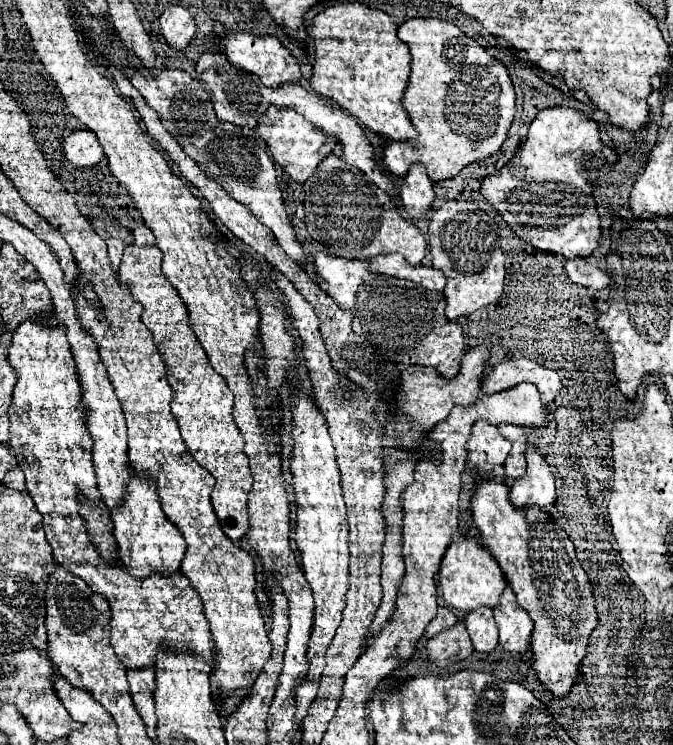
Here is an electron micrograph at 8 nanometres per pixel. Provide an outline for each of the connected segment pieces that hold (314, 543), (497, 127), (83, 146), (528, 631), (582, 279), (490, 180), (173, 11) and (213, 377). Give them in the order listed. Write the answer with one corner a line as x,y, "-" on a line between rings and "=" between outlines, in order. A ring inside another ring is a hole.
292,388
294,402
290,404
294,414
294,452
292,452
292,476
294,476
294,494
298,502
298,518
296,518
296,546
302,558
304,576
312,588
312,596
316,602
314,610
314,626
308,648
308,674
296,686
296,716
294,720
300,724
304,714
308,712
312,700
318,694
320,674
326,666
324,650
330,646
334,632
340,624
344,598
348,592
348,524
346,524
346,506
342,498
340,472
336,466
336,452
328,434
328,424
322,412
314,406
314,400
298,388
=
466,16
464,30
458,28
454,22
444,22
436,18
416,18
404,22
398,28
398,36
408,44
412,54
412,70
408,76
408,86
404,90
402,106
408,112
410,122
418,132
418,138
406,142
386,140
382,148
384,168
394,176
404,178
408,174
408,168
420,162
426,166
426,172
434,182
454,178
464,166
494,154
504,144
508,128
514,120
514,92
510,86
508,70
498,58
494,58
486,50
488,32
470,16
=
88,130
72,132
64,142
64,152
74,166
94,166
104,158
102,146
=
508,586
500,598
500,608
494,610
496,624
500,626
500,644
504,650
512,654
526,654
530,652
530,638
532,638
532,618
524,608
518,606
512,588
=
576,256
576,258
566,258
564,260
564,270
568,274
568,278
574,284
580,286
588,286
588,288
596,288
602,290
610,284
610,276
606,272
602,272
600,268
588,264
584,258
=
566,106
540,110
530,124
530,132
520,146
520,152
516,150
510,162
482,178
480,194
498,210
502,220
536,250
562,254
562,242
566,242
564,256
592,254
592,248
598,248
600,220
592,198
594,190
588,180
588,160
590,156
598,156
600,162
606,162
602,150
604,144
600,140
598,124
586,114
-
564,224
578,226
578,232
576,228
564,230
=
170,4
160,16
160,30
172,48
184,50
196,32
196,22
188,8
=
130,244
124,248
122,264
118,270
118,278
124,286
128,286
132,298
142,304
142,322
154,334
154,344
160,348
162,360
168,368
166,376
172,386
174,400
170,404
172,414
178,420
182,440
194,460
204,466
216,478
210,500
214,512
220,520
224,534
238,542
246,536
248,512
246,512
246,496
254,484
250,470
246,466
248,458
244,454
244,438
238,426
232,420
232,392
228,390
224,378
210,366
208,356
188,326
188,312
178,294
178,290
170,284
170,280
162,274
162,252
156,246
136,246

